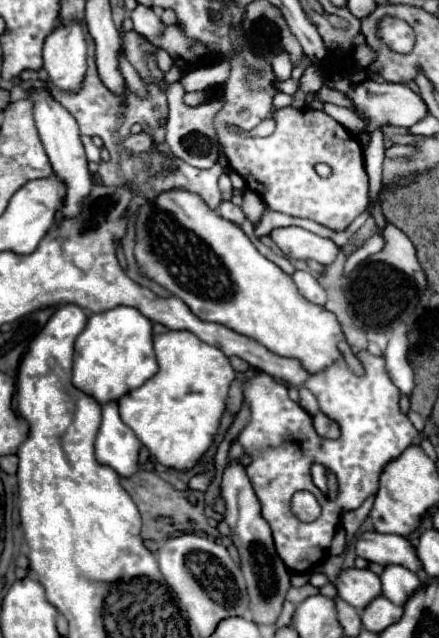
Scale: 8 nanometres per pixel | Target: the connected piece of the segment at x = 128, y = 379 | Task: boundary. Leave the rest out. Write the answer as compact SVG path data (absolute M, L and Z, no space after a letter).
M119 305L115 309L93 313L87 327L75 341L73 385L99 405L119 401L121 395L141 387L157 373L157 361L151 341L151 321L133 307Z

